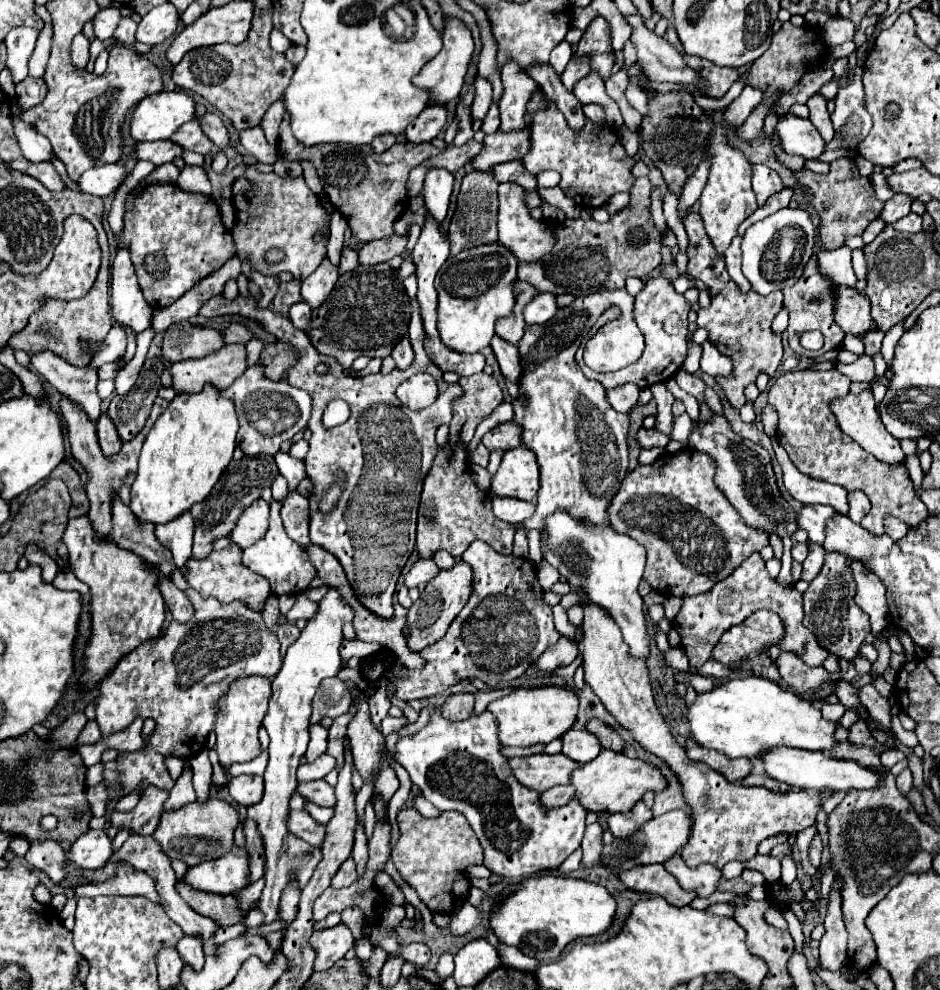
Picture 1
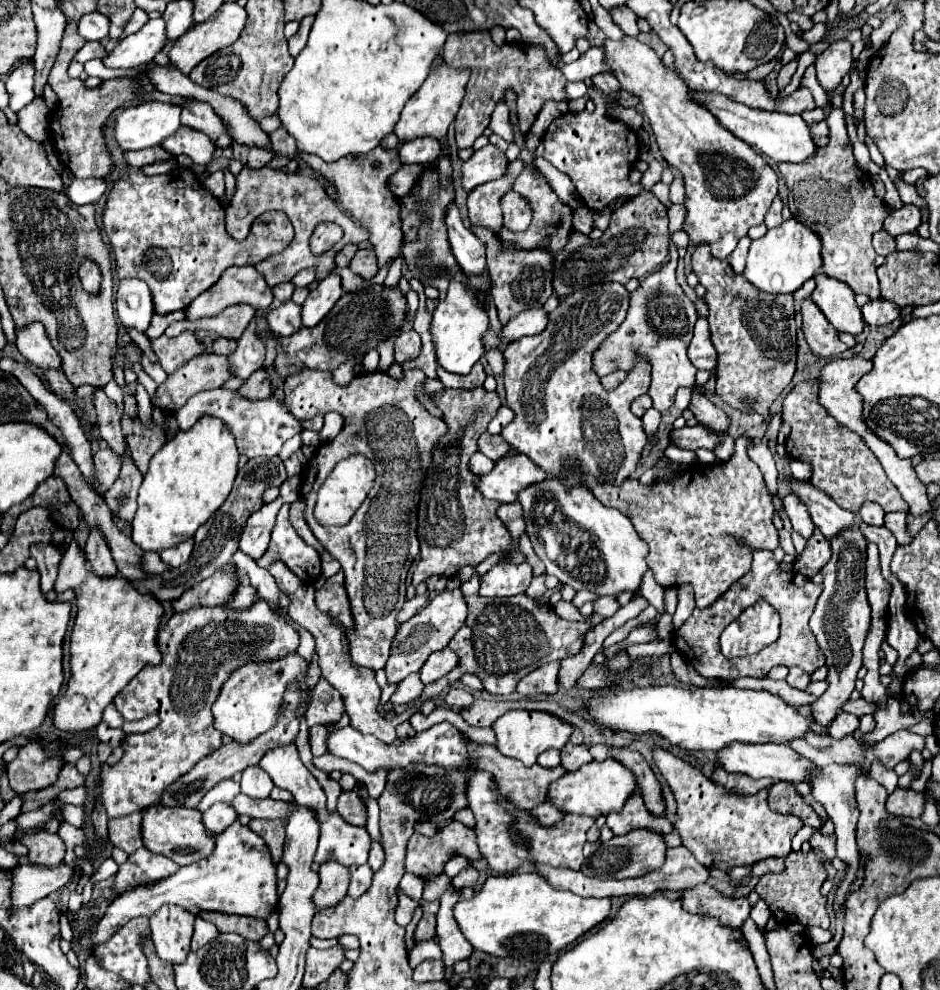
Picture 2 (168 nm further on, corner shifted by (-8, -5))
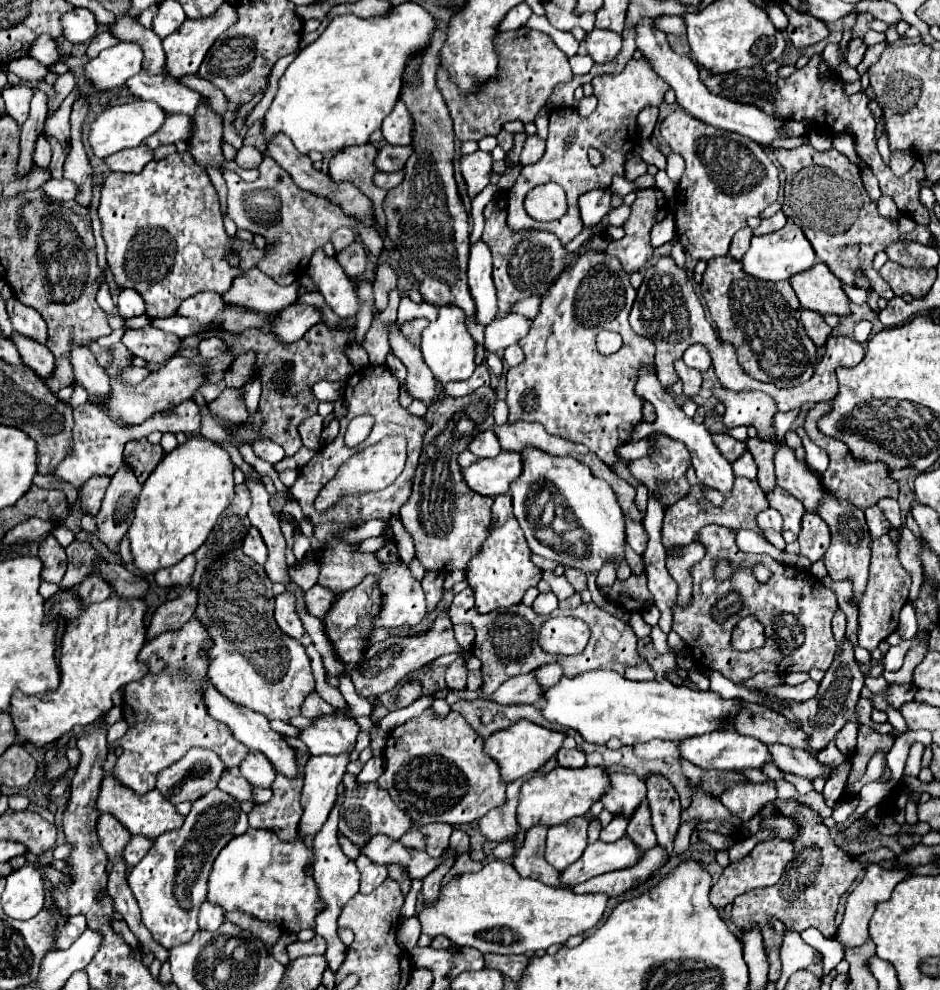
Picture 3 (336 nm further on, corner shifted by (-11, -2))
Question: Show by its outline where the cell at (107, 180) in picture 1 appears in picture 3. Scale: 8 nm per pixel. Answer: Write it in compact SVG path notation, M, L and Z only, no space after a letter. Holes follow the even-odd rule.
M51 178L51 180L47 180L43 186L41 186L41 190L43 190L43 194L47 196L47 198L51 198L51 200L73 200L75 198L75 194L77 194L77 190L75 190L75 184L73 182L67 182L65 178L61 178L61 180L55 180L55 178Z

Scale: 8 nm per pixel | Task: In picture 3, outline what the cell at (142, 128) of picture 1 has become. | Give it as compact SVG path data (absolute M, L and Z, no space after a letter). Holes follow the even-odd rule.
M135 100L135 102L129 102L129 104L111 106L111 108L103 110L97 116L97 120L91 124L89 144L91 144L97 158L107 158L107 156L111 156L111 154L115 154L123 148L135 148L143 142L143 138L147 138L155 130L159 130L165 116L167 114L159 104L147 102L147 100Z

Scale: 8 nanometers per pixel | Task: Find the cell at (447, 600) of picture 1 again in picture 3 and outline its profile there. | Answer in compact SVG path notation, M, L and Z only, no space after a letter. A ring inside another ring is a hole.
M441 614L435 620L433 628L423 636L411 636L411 638L393 636L393 638L387 638L375 646L367 648L361 662L357 666L353 666L349 674L351 674L351 680L353 680L359 696L377 698L377 696L393 690L407 674L423 668L425 664L429 664L431 660L435 660L443 654L451 654L451 652L459 652L459 650L461 650L461 646L455 642L451 620L447 614Z

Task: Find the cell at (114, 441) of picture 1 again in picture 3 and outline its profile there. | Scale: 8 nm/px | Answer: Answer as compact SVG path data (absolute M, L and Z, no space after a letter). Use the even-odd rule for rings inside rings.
M91 478L83 484L81 498L79 498L81 500L81 514L97 516L97 512L101 508L101 500L107 490L107 482L109 482L109 478Z

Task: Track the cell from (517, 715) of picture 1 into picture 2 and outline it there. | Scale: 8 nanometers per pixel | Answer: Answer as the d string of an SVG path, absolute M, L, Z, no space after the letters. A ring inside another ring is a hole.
M514 709L514 711L508 711L504 713L502 717L498 717L492 725L494 733L496 733L496 739L498 739L498 751L502 755L508 755L508 757L516 757L520 759L526 767L534 765L538 755L546 749L562 749L572 731L574 731L574 725L562 721L560 717L552 715L552 713L546 713L546 711L524 711L524 709Z

